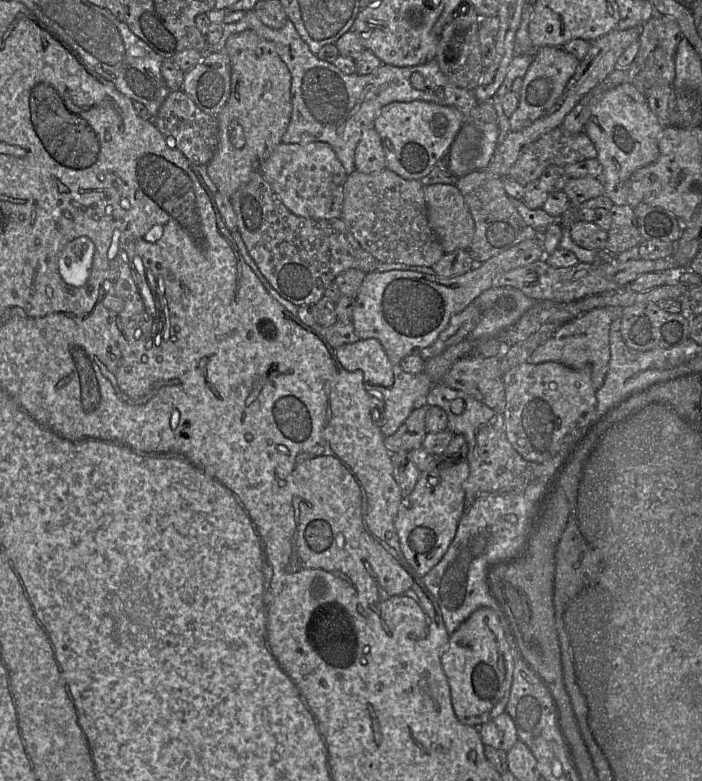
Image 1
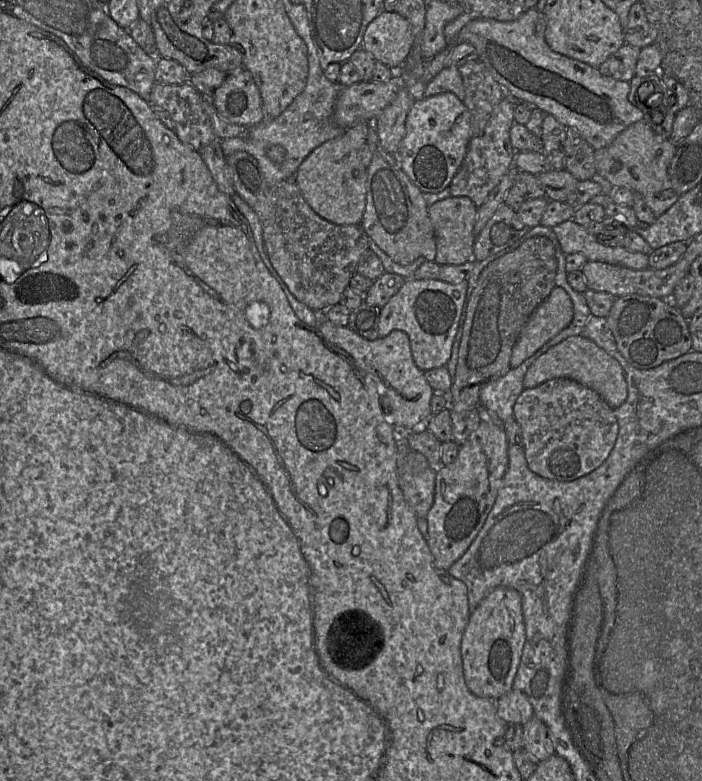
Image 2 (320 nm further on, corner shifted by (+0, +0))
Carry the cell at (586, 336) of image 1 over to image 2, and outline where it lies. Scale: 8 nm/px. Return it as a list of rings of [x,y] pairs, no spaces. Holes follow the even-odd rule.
[[[582,335],[568,337],[542,355],[527,371],[524,388],[535,388],[558,378],[569,378],[594,390],[613,410],[620,407],[628,396],[624,371],[618,361]]]

